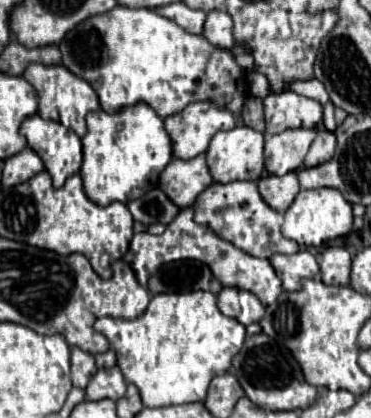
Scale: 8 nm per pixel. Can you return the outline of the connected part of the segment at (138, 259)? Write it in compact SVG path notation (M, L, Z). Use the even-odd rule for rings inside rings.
M183 208L179 216L165 228L161 236L153 236L147 232L135 234L129 246L129 252L123 256L123 260L135 270L135 276L139 284L147 284L147 280L157 272L157 268L171 260L199 260L207 264L213 272L213 276L223 286L235 286L241 290L253 292L263 306L269 306L277 300L277 296L283 292L281 280L277 278L273 266L269 260L261 260L255 256L249 256L247 252L235 248L231 242L221 240L217 234L213 234L209 228L199 226L193 222L193 208Z

